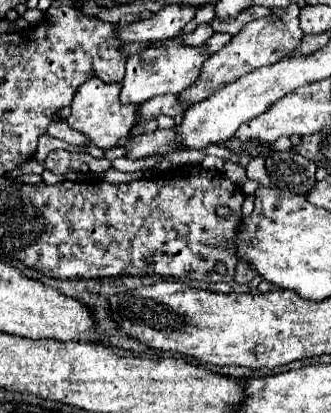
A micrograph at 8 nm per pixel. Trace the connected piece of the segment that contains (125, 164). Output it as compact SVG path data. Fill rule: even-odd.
M126 157L117 158L112 161L112 167L122 172L148 171L156 165L160 157L146 157L146 159L128 159Z

